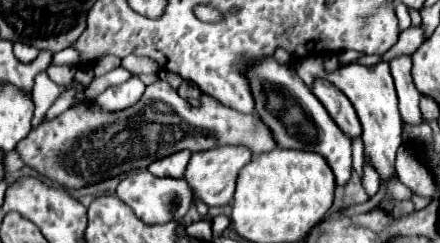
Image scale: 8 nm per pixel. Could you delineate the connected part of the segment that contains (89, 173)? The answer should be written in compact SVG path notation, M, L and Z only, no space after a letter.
M156 81L146 87L136 105L122 111L104 111L94 103L78 103L32 129L16 151L26 165L58 185L80 189L134 169L146 169L150 163L182 149L196 153L222 145L246 145L254 155L260 155L272 151L276 141L258 115L242 115L208 95L202 97L202 107L192 107L166 81Z

